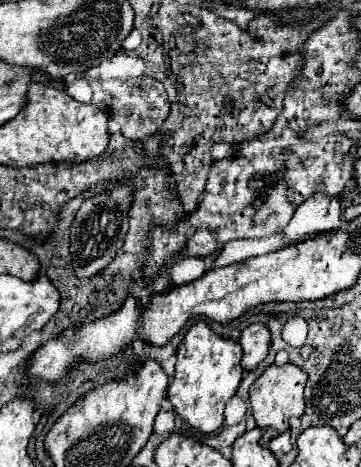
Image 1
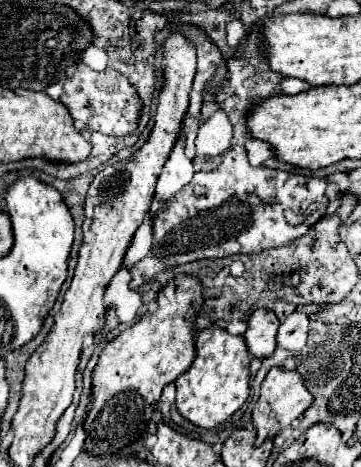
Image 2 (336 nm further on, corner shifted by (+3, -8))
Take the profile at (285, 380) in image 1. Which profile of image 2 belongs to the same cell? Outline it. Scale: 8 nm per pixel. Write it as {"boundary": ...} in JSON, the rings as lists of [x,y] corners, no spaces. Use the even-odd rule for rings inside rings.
{"boundary":[[[272,368],[264,382],[262,382],[262,390],[260,390],[260,398],[252,410],[252,422],[256,426],[258,438],[256,444],[262,444],[266,438],[274,438],[278,436],[284,428],[288,428],[292,424],[292,420],[296,420],[308,406],[312,404],[312,394],[306,390],[306,386],[302,384],[302,378],[296,370],[288,372],[284,368]]]}

